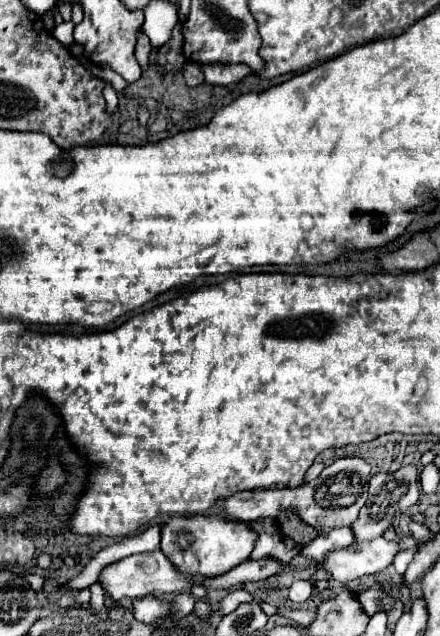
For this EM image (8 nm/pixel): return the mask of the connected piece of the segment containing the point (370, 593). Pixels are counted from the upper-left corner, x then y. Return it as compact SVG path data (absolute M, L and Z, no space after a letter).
M364 589L358 593L358 601L364 607L368 615L374 615L378 611L388 611L392 609L392 595L386 591L378 589Z

